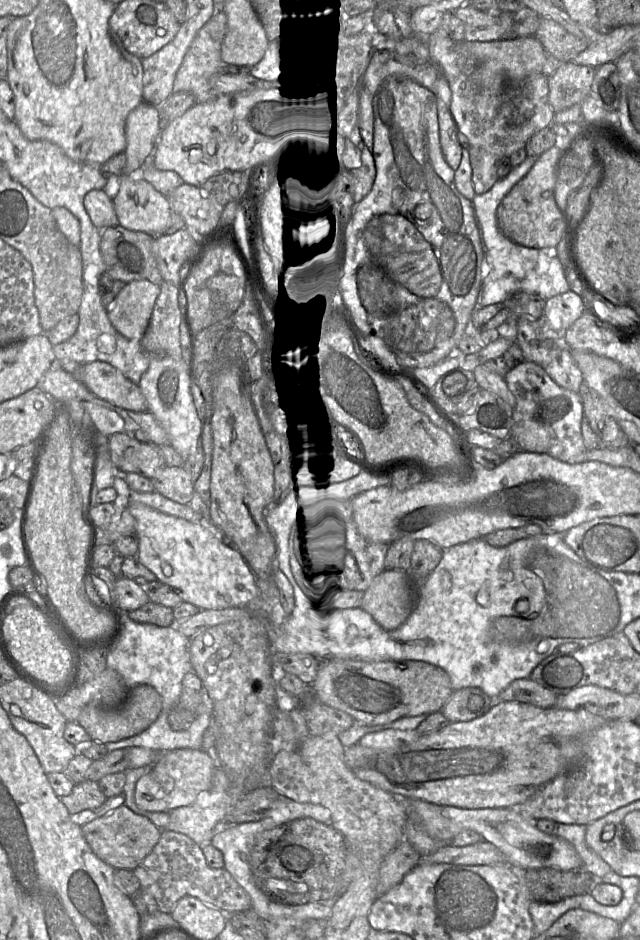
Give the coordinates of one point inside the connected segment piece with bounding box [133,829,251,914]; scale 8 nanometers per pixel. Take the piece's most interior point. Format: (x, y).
(176, 866)

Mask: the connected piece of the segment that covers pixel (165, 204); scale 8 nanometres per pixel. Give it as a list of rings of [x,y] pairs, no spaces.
[[[121,176],[119,189],[113,198],[113,204],[119,225],[122,227],[151,235],[162,235],[169,227],[172,208],[168,197],[157,191],[140,176]]]

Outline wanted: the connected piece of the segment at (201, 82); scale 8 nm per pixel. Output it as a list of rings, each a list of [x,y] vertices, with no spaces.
[[[204,25],[195,36],[191,43],[183,62],[177,71],[173,93],[188,92],[195,97],[196,103],[204,103],[212,100],[217,96],[216,91],[210,84],[210,79],[215,74],[225,69],[225,64],[222,60],[222,40],[214,39],[210,33],[207,32]]]

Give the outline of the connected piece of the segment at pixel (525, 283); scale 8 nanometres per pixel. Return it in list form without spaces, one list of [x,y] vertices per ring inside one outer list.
[[[527,156],[519,166],[512,168],[506,177],[499,178],[491,189],[483,194],[476,194],[472,199],[485,257],[485,275],[477,298],[477,303],[480,303],[481,307],[502,303],[507,294],[515,290],[538,294],[544,300],[570,290],[555,248],[537,249],[521,246],[507,238],[498,226],[496,213],[499,204],[513,186],[527,175],[536,159],[537,157]]]

